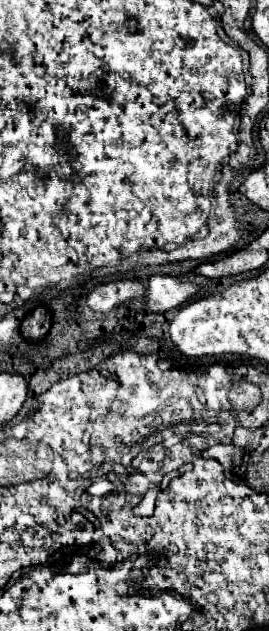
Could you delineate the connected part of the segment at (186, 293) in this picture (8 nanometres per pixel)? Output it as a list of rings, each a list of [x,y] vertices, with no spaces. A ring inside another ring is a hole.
[[[155,274],[149,278],[149,310],[151,312],[167,312],[183,304],[187,298],[191,298],[197,290],[209,286],[211,280],[203,276],[195,276],[191,282],[179,282],[175,284],[177,278],[173,276],[161,276]]]

